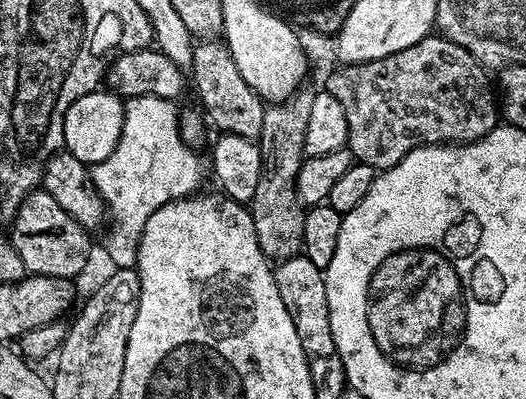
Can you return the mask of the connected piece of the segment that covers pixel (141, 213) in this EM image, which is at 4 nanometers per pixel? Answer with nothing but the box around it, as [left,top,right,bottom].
[90,96,202,269]

